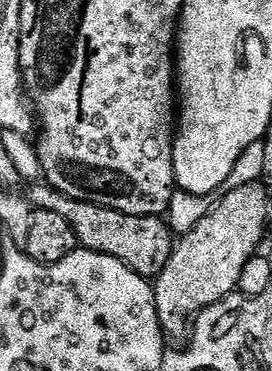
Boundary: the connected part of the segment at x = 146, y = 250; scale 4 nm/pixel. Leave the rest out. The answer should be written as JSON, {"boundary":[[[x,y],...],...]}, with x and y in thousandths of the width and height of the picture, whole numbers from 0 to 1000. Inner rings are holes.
{"boundary":[[[165,493],[114,504],[103,542],[125,563],[206,569],[206,580],[250,590],[250,601],[265,601],[265,623],[279,623],[298,668],[412,687],[412,698],[441,698],[441,709],[529,749],[581,747],[640,677],[643,631],[596,585],[504,585],[412,558],[346,553],[335,542],[283,542]]]}

